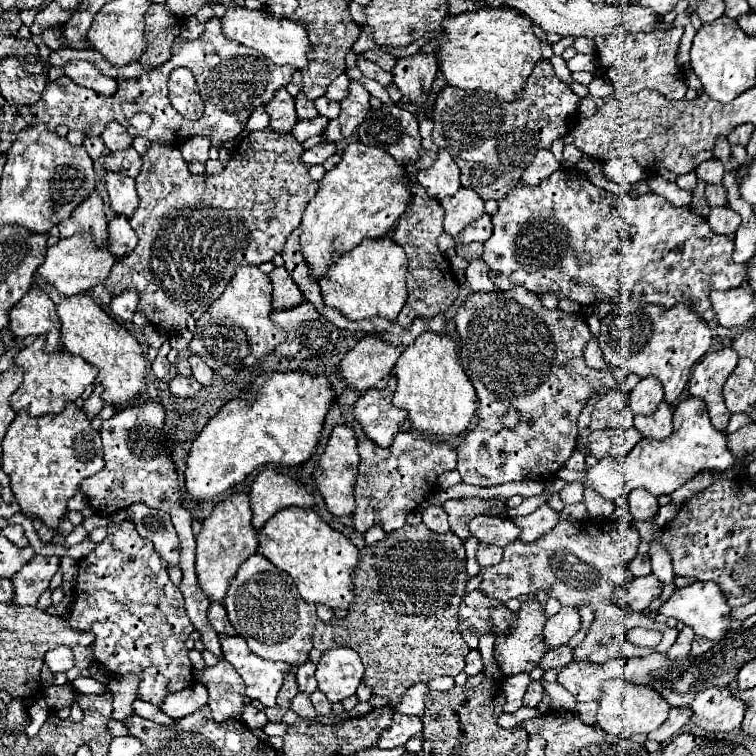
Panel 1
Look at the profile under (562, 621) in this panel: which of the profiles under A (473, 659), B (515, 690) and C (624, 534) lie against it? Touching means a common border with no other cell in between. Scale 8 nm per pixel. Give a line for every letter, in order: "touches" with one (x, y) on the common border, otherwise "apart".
A: apart
B: apart
C: touches (571, 607)

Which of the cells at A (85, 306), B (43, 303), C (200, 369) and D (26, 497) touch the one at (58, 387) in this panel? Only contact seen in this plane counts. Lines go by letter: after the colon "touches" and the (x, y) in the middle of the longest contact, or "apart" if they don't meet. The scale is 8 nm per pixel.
A: touches (83, 359)
B: touches (45, 339)
C: apart
D: touches (45, 414)

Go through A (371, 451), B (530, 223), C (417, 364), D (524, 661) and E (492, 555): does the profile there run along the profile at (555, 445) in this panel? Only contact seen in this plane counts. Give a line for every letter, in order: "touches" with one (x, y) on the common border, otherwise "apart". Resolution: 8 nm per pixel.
A: touches (456, 459)
B: touches (517, 286)
C: touches (469, 380)
D: apart
E: apart

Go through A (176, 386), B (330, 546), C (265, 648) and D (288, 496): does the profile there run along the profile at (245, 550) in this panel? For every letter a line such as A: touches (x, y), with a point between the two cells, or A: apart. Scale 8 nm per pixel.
A: apart
B: touches (257, 540)
C: touches (235, 574)
D: touches (251, 512)

